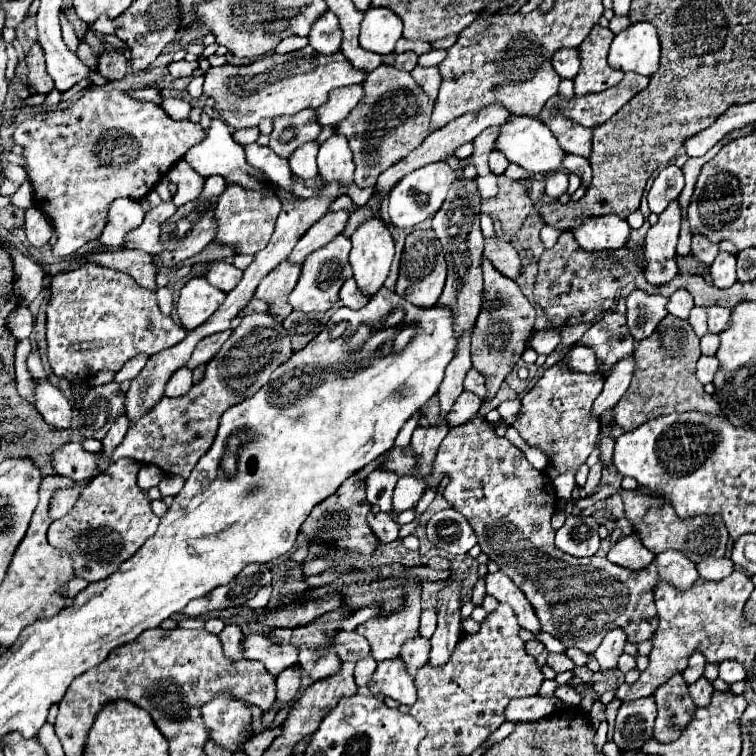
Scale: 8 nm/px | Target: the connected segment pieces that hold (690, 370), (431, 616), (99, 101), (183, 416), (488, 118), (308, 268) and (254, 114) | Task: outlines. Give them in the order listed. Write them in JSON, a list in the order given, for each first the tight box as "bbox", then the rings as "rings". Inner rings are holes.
[{"bbox":[612,314,722,432],"rings":[[[668,314],[648,338],[640,340],[634,350],[636,368],[632,374],[630,388],[612,410],[612,424],[628,432],[644,424],[646,420],[672,414],[672,412],[700,410],[700,412],[710,412],[710,414],[722,414],[718,410],[720,408],[718,402],[706,396],[704,386],[694,376],[696,358],[700,358],[698,344],[700,340],[696,338],[690,324],[686,320],[674,318],[672,314]]]},{"bbox":[420,610,436,638],"rings":[[[422,610],[422,616],[420,616],[420,634],[426,636],[426,638],[432,638],[436,630],[436,612],[434,610]]]},{"bbox":[12,86,206,258],"rings":[[[94,86],[84,90],[84,94],[64,110],[42,110],[28,116],[18,124],[12,138],[24,148],[22,156],[34,188],[34,206],[48,216],[58,234],[52,252],[56,258],[66,258],[100,234],[104,228],[106,208],[112,200],[144,198],[192,146],[206,138],[206,130],[198,122],[172,120],[162,106],[154,102],[140,102],[122,90],[104,90]]]},{"bbox":[96,314,290,478],"rings":[[[270,314],[244,316],[238,328],[234,328],[230,338],[222,344],[220,352],[206,364],[206,374],[198,384],[180,398],[162,396],[152,410],[128,428],[128,434],[116,446],[112,456],[104,450],[96,452],[96,472],[102,474],[120,458],[132,458],[140,464],[156,464],[164,474],[188,478],[200,456],[212,446],[220,416],[230,406],[254,396],[290,354],[290,338],[284,334],[280,322],[276,322]]]},{"bbox":[376,106,508,196],"rings":[[[490,106],[490,110],[478,110],[476,114],[464,114],[464,118],[456,118],[456,120],[450,122],[448,126],[444,126],[444,128],[432,132],[432,134],[430,134],[416,150],[412,150],[404,160],[400,160],[398,164],[390,166],[384,174],[378,176],[376,192],[378,192],[380,196],[384,196],[386,192],[390,192],[390,188],[396,184],[396,180],[404,178],[404,174],[408,174],[408,172],[412,172],[412,170],[424,166],[424,164],[438,162],[438,160],[448,158],[448,154],[452,154],[452,152],[454,152],[456,148],[460,148],[462,144],[470,142],[470,140],[472,140],[476,134],[480,134],[484,128],[488,128],[488,126],[498,126],[500,122],[504,122],[506,116],[508,116],[508,112],[506,112],[506,110],[500,110],[500,106]]]},{"bbox":[288,234,352,312],"rings":[[[338,234],[332,242],[328,242],[320,250],[314,250],[312,254],[308,254],[308,258],[302,264],[302,272],[300,272],[298,284],[294,286],[294,290],[288,296],[288,302],[292,304],[294,310],[322,312],[322,310],[332,308],[338,302],[338,292],[340,292],[342,284],[348,278],[352,278],[352,266],[348,262],[350,248],[352,248],[350,246],[350,238],[346,238],[344,234]]]},{"bbox":[204,46,366,130],"rings":[[[312,46],[300,48],[288,54],[268,54],[252,64],[234,66],[222,64],[210,68],[204,74],[204,94],[216,102],[218,114],[232,130],[258,126],[262,118],[276,118],[284,114],[296,114],[304,108],[318,108],[326,102],[328,92],[340,86],[362,82],[366,74],[360,74],[342,54],[336,58],[324,58],[316,54]]]}]

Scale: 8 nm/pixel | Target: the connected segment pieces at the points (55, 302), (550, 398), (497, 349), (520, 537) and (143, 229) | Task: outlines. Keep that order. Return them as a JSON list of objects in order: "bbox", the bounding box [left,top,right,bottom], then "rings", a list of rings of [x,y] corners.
[{"bbox":[46,264,186,378],"rings":[[[84,264],[78,270],[62,272],[52,278],[50,300],[46,308],[46,342],[48,342],[48,362],[56,376],[76,378],[92,376],[100,370],[118,372],[124,362],[132,356],[146,352],[156,354],[164,348],[178,344],[186,332],[172,318],[164,316],[156,304],[156,294],[138,286],[128,274],[122,274],[112,268],[100,268],[96,264]]]},{"bbox":[512,366,604,474],"rings":[[[552,366],[522,398],[522,408],[512,426],[520,432],[528,446],[540,448],[546,454],[550,466],[558,474],[568,470],[576,472],[582,464],[586,464],[586,458],[594,448],[594,440],[600,432],[600,420],[588,420],[588,410],[600,394],[602,384],[604,378],[598,374],[580,374],[570,372],[564,366]]]},{"bbox":[472,256,534,398],"rings":[[[482,256],[482,272],[484,272],[484,292],[482,298],[484,304],[500,304],[502,306],[484,306],[478,314],[476,320],[476,328],[472,334],[472,366],[486,376],[486,388],[488,388],[488,398],[492,398],[496,394],[496,390],[500,388],[502,380],[506,378],[506,374],[512,372],[512,368],[516,366],[516,362],[520,360],[524,348],[526,338],[530,336],[530,332],[534,330],[534,306],[526,300],[526,296],[522,294],[522,290],[518,288],[518,284],[510,278],[506,278],[504,274],[500,274],[492,262],[488,262]]]},{"bbox":[426,416,698,670],"rings":[[[474,416],[466,424],[450,428],[450,432],[446,434],[446,438],[438,448],[434,468],[426,484],[438,486],[442,478],[448,478],[448,484],[444,486],[444,498],[452,504],[452,508],[456,508],[460,514],[466,516],[468,524],[474,528],[478,536],[478,546],[482,548],[482,552],[490,560],[494,560],[500,566],[500,570],[526,594],[528,602],[532,604],[540,620],[542,630],[558,638],[566,648],[578,648],[588,654],[594,650],[594,658],[598,660],[602,670],[616,668],[618,656],[622,654],[622,648],[626,644],[626,634],[628,642],[642,642],[650,638],[652,630],[656,630],[656,608],[652,598],[652,590],[656,584],[668,582],[674,588],[692,588],[692,584],[698,580],[696,564],[676,550],[658,554],[652,560],[652,564],[648,564],[644,570],[624,570],[622,566],[612,564],[608,558],[600,556],[576,558],[558,550],[554,546],[556,530],[550,526],[550,518],[556,512],[558,500],[552,486],[552,478],[538,472],[526,460],[524,452],[512,446],[506,438],[498,438],[494,434],[494,428],[488,426],[484,418]]]},{"bbox":[126,200,176,254],"rings":[[[172,200],[160,202],[145,215],[138,230],[132,232],[132,238],[126,248],[138,248],[148,254],[160,254],[161,225],[168,216],[176,212],[176,206]]]}]

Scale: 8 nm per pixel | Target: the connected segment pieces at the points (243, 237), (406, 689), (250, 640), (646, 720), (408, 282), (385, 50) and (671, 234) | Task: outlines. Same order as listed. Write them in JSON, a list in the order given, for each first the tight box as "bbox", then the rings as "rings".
[{"bbox":[214,184,280,256],"rings":[[[228,184],[220,194],[214,210],[214,222],[216,222],[214,240],[224,246],[230,246],[234,254],[254,256],[268,244],[278,214],[280,214],[280,198],[272,186],[262,186],[260,190],[248,190],[238,184]]]},{"bbox":[368,658,416,704],"rings":[[[392,658],[378,662],[374,676],[368,682],[368,688],[374,696],[390,696],[400,704],[412,704],[416,700],[416,686],[404,660]]]},{"bbox":[244,634,298,676],"rings":[[[246,634],[244,658],[262,662],[270,674],[278,676],[282,670],[298,662],[298,648],[294,644],[274,644],[262,634]]]},{"bbox":[614,696,656,750],"rings":[[[652,696],[622,702],[614,728],[616,746],[620,750],[640,750],[640,746],[652,736],[654,720],[656,704]]]},{"bbox":[396,230,446,308],"rings":[[[414,230],[406,236],[402,260],[400,260],[400,276],[396,282],[396,294],[404,294],[408,302],[420,308],[432,308],[442,294],[446,280],[446,262],[442,246],[432,230]]]},{"bbox":[360,8,402,54],"rings":[[[370,8],[362,20],[360,46],[376,54],[390,54],[402,36],[402,20],[388,8]]]},{"bbox":[644,200,680,284],"rings":[[[674,200],[650,228],[644,240],[646,278],[650,284],[666,284],[678,274],[676,242],[680,230],[680,204]]]}]

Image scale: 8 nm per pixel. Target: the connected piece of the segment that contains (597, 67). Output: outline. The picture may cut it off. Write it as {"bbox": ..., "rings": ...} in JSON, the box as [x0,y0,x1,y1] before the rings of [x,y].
{"bbox":[574,26,622,96],"rings":[[[594,26],[588,38],[580,44],[580,72],[574,78],[574,92],[576,96],[586,96],[594,92],[608,90],[622,80],[622,72],[612,70],[606,62],[608,48],[614,34],[610,28]]]}

